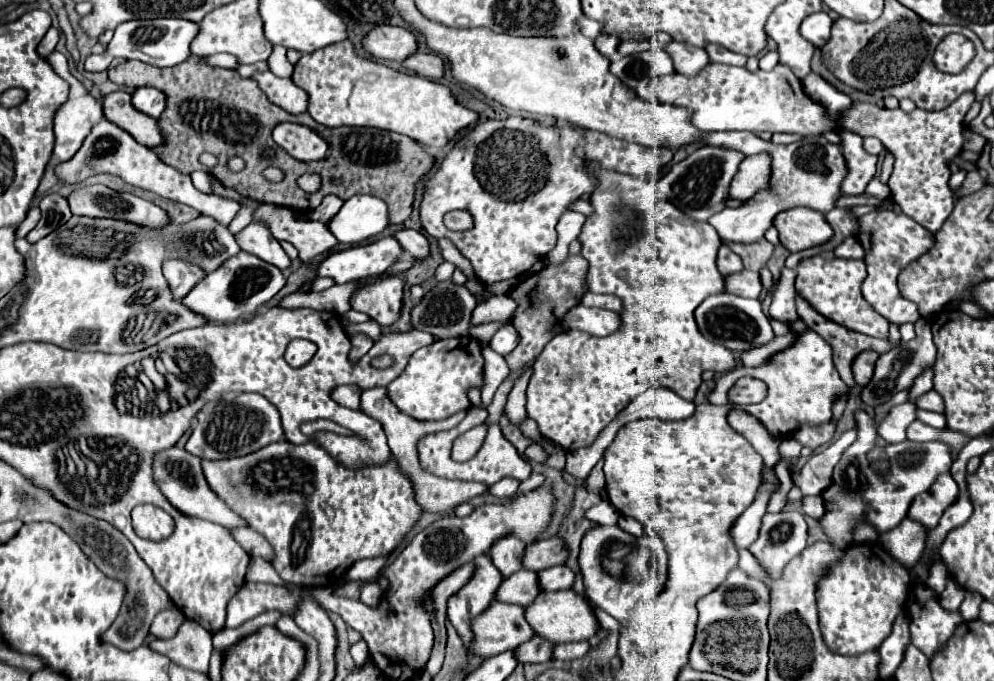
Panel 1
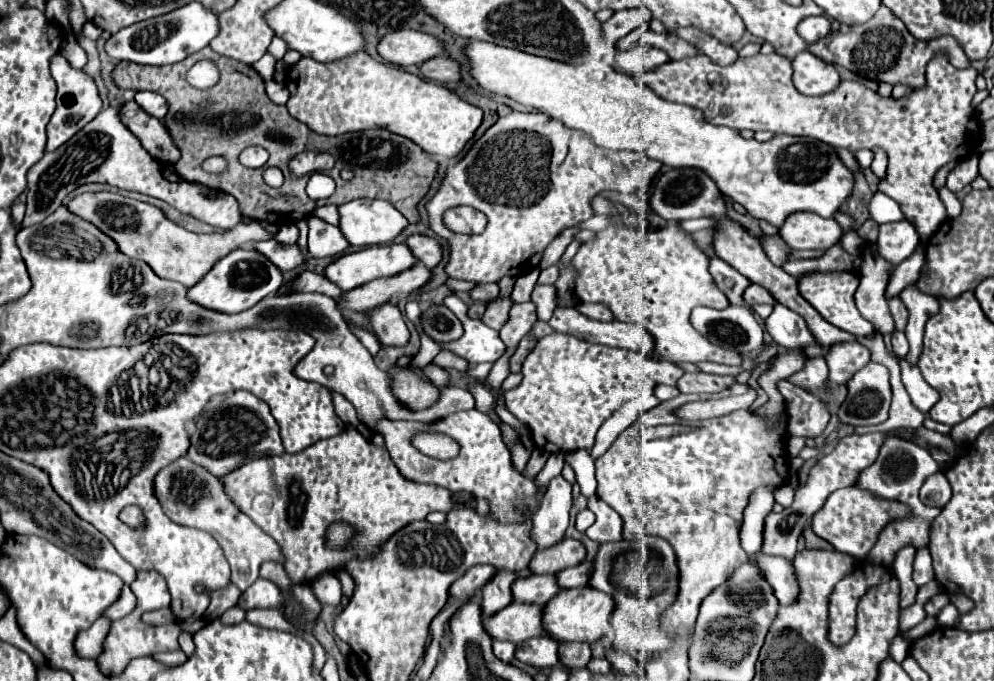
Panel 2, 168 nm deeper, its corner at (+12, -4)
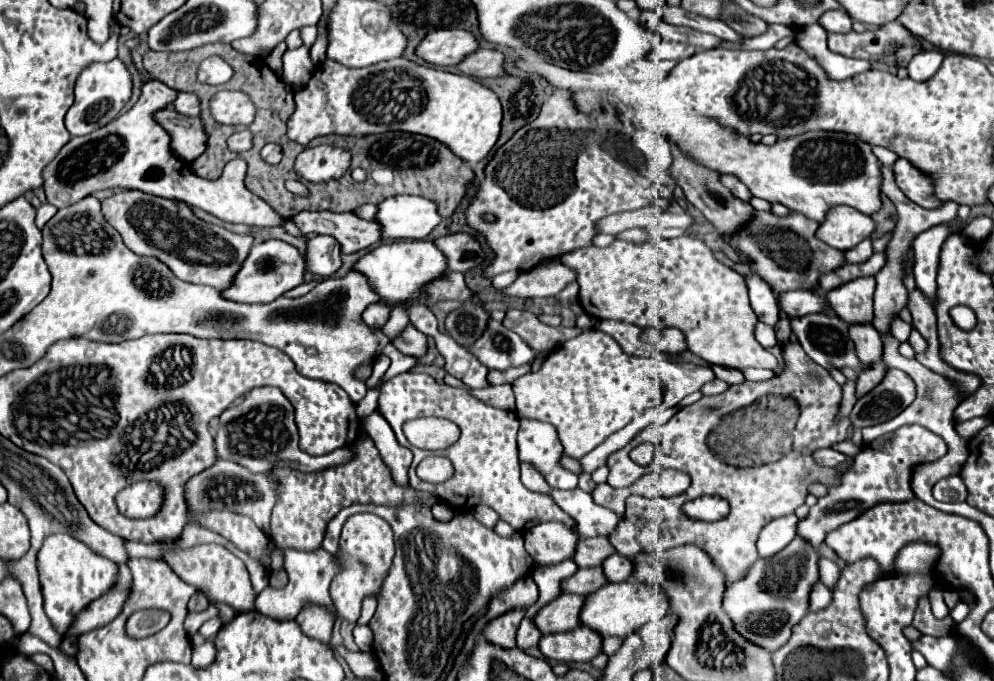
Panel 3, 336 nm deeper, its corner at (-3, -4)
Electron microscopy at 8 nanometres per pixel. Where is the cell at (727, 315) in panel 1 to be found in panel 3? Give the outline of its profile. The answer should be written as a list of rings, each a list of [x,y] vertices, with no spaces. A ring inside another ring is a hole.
[[[758,322],[756,324],[756,340],[764,346],[764,348],[772,348],[778,344],[776,336],[774,336],[774,328],[764,324],[764,322]]]

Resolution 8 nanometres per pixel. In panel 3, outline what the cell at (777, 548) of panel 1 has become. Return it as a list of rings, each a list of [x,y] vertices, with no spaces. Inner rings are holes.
[[[916,424],[902,426],[896,432],[876,438],[872,444],[866,444],[858,456],[854,456],[852,466],[842,476],[842,484],[830,488],[828,496],[820,498],[818,504],[810,508],[808,518],[798,522],[798,536],[806,538],[814,548],[818,548],[830,530],[858,518],[868,508],[884,502],[908,502],[916,498],[910,486],[912,470],[918,464],[942,458],[946,450],[946,442],[940,436]]]

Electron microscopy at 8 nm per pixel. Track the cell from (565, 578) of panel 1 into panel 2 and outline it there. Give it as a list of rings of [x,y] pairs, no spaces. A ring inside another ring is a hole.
[[[583,562],[583,564],[577,564],[573,568],[565,568],[565,570],[561,570],[561,574],[555,576],[557,584],[561,588],[579,588],[579,586],[585,586],[587,580],[589,580],[591,568],[593,568],[591,562]]]

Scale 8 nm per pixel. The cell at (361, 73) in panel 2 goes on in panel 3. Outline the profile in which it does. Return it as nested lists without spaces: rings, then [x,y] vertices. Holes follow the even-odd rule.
[[[406,58],[378,62],[366,68],[346,68],[326,60],[308,84],[294,92],[296,110],[288,120],[288,138],[308,144],[316,136],[368,136],[390,130],[432,136],[476,166],[488,156],[500,136],[502,106],[498,96],[472,76],[420,66]]]

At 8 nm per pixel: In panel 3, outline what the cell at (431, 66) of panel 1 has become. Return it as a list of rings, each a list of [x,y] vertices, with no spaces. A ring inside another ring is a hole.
[[[478,48],[474,54],[470,54],[468,58],[464,58],[458,64],[458,70],[466,76],[474,76],[474,78],[488,78],[488,76],[504,76],[504,62],[506,56],[500,50],[486,50],[486,48]]]

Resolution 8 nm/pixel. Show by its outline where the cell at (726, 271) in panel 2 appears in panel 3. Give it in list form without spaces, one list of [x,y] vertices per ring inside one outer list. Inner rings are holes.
[[[758,274],[748,276],[746,284],[748,284],[748,290],[750,290],[752,310],[756,312],[758,320],[768,324],[768,326],[774,326],[778,322],[780,306],[776,306],[776,296],[774,296],[772,288]]]

